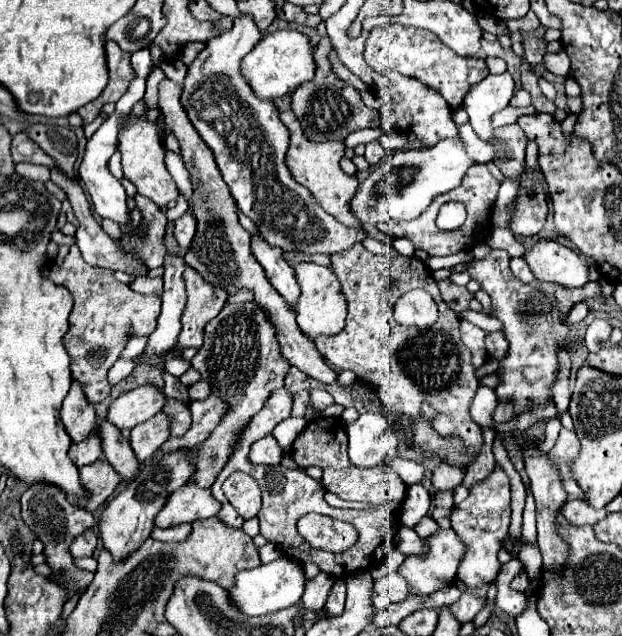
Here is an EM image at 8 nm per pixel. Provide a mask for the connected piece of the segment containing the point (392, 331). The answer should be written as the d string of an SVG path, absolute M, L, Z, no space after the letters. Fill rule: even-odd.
M355 244L355 248L351 248L351 252L347 252L347 256L333 256L331 268L341 284L349 314L347 314L347 324L345 324L343 332L339 332L339 336L329 336L327 340L319 340L319 344L315 344L319 354L323 358L327 358L327 362L331 362L333 366L355 372L355 376L369 388L383 390L387 394L389 404L399 408L405 416L419 414L423 400L431 402L439 410L439 416L433 420L435 430L439 430L439 434L443 434L443 436L445 434L461 436L463 442L469 446L469 450L473 454L477 454L481 448L483 436L481 436L481 428L471 420L469 408L471 408L475 390L479 388L479 380L475 378L475 368L471 366L471 352L467 352L467 348L463 348L463 342L459 340L459 316L441 300L437 282L433 280L429 268L413 256L411 258L397 256L395 262L389 264L389 254L385 254L385 256L371 254L369 250L363 248L363 244ZM389 278L397 280L395 290L389 290ZM413 288L423 288L425 292L429 292L439 306L439 320L431 328L423 328L423 330L421 328L405 328L405 326L397 324L393 318L395 300ZM377 296L379 298L383 296L383 304L377 304Z

